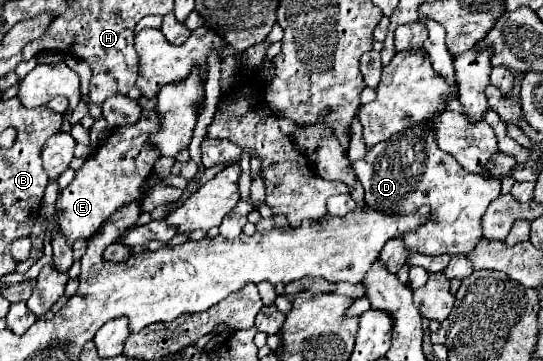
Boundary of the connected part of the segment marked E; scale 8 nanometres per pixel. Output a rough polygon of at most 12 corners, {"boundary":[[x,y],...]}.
{"boundary":[[154,110],[112,130],[60,192],[70,246],[130,202],[142,212],[184,190],[148,184],[160,158]]}

